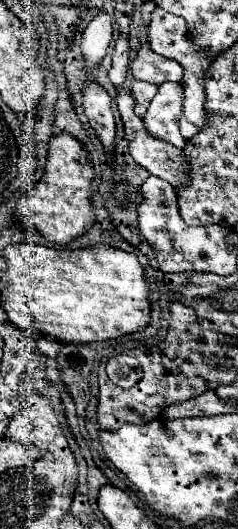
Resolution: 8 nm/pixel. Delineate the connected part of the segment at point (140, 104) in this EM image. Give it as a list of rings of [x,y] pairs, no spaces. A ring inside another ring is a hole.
[[[133,80],[131,92],[133,92],[133,98],[135,98],[135,112],[137,112],[139,118],[143,118],[151,100],[153,100],[153,96],[157,94],[157,86],[155,84],[145,84],[141,80]]]

